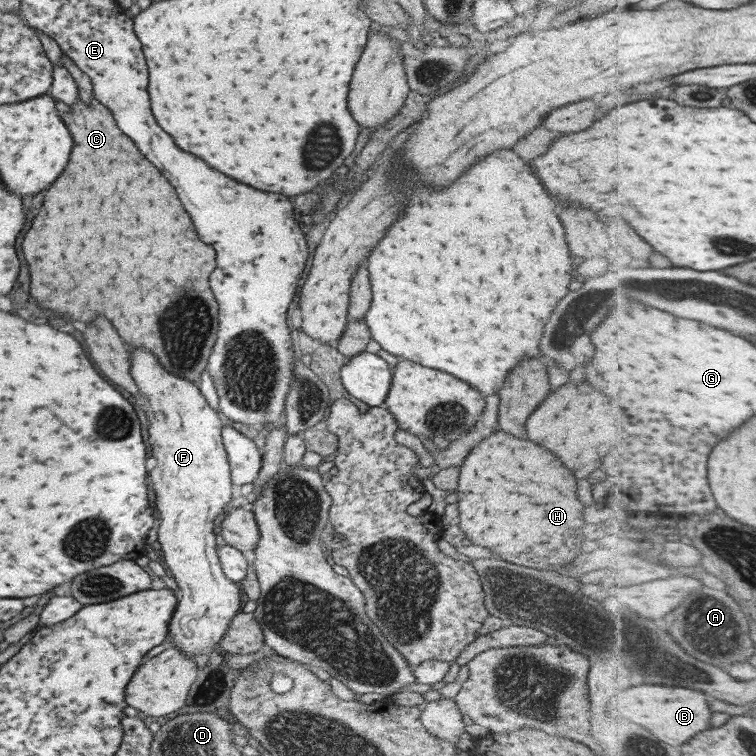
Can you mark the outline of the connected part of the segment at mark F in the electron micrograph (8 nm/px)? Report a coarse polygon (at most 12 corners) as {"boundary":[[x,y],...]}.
{"boundary":[[143,348],[156,540],[175,580],[167,638],[217,655],[241,594],[217,559],[231,500],[217,417]]}

